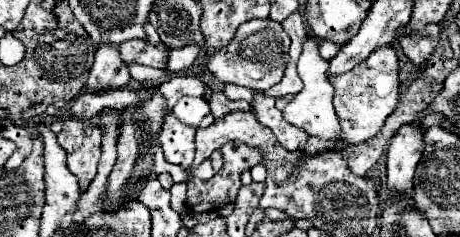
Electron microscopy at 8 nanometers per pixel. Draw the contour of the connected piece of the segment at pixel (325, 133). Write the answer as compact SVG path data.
M307 37L303 43L303 53L301 53L298 63L297 72L299 77L303 79L305 87L299 95L295 95L295 99L283 109L283 119L287 119L287 123L307 131L313 137L323 137L323 139L339 139L339 121L331 103L331 89L329 89L329 81L327 81L326 70L329 67L329 61L325 61L319 55L319 43L315 37Z

